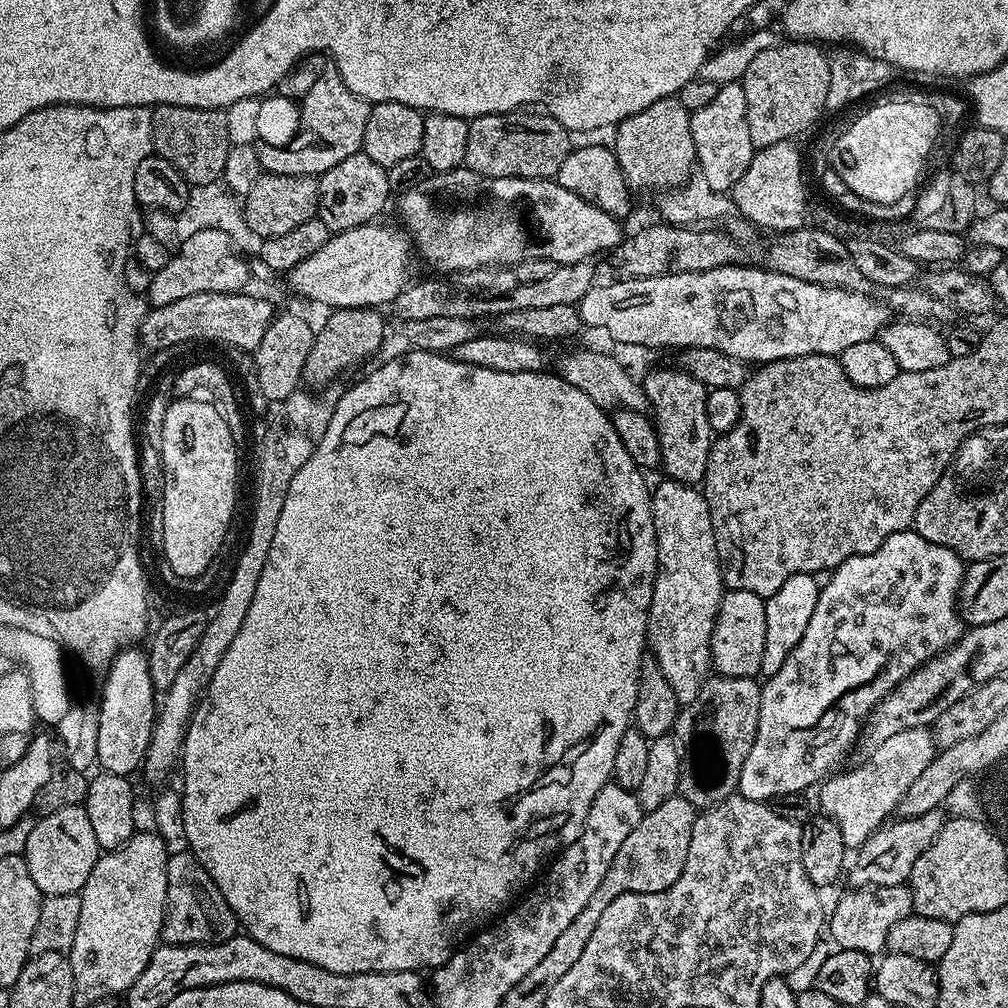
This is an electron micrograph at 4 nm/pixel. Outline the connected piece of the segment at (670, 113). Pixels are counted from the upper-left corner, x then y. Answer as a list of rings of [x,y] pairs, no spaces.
[[[679,98],[659,100],[646,106],[646,110],[638,110],[638,114],[615,125],[615,132],[616,161],[620,163],[622,174],[628,179],[628,187],[633,190],[675,189],[683,185],[697,167],[696,147],[692,137],[692,118]]]

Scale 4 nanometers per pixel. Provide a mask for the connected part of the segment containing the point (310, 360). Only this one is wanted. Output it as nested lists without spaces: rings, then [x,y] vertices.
[[[337,308],[327,313],[321,328],[315,329],[312,349],[306,358],[303,383],[312,390],[323,390],[335,384],[343,372],[372,356],[384,344],[384,320],[375,308]]]

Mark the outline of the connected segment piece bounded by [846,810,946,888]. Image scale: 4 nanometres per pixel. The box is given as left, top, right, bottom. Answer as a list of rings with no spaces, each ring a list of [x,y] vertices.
[[[937,810],[921,816],[896,818],[885,823],[855,853],[856,865],[853,866],[852,873],[848,872],[846,876],[849,885],[852,888],[877,888],[905,883],[912,875],[914,862],[918,862],[918,858],[922,858],[934,838],[938,838],[945,819],[945,813]]]

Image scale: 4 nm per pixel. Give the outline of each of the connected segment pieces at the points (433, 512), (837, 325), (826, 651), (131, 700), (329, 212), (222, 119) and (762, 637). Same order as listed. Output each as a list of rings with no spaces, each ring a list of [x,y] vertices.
[[[408,350],[408,353],[406,353],[406,354],[405,354],[405,356],[396,356],[396,357],[394,357],[394,358],[393,358],[393,360],[388,360],[388,361],[386,361],[386,362],[385,362],[385,364],[384,364],[384,365],[382,365],[382,366],[381,366],[381,368],[376,368],[376,369],[374,369],[374,370],[373,370],[373,372],[372,372],[372,373],[370,373],[370,374],[369,374],[369,376],[364,376],[364,377],[362,377],[362,378],[361,378],[361,380],[360,380],[360,381],[358,381],[358,382],[357,382],[357,384],[356,384],[356,385],[354,385],[354,386],[353,386],[353,388],[352,388],[352,389],[350,389],[350,390],[349,390],[349,392],[348,392],[348,389],[347,389],[347,391],[345,391],[345,392],[344,392],[344,393],[343,393],[343,395],[341,395],[341,398],[340,398],[340,401],[339,401],[339,402],[337,402],[337,404],[336,404],[336,409],[335,409],[335,410],[334,410],[334,414],[333,414],[333,415],[332,415],[332,417],[331,417],[331,418],[330,418],[330,426],[326,426],[326,434],[322,434],[322,442],[318,442],[318,446],[317,446],[317,447],[316,447],[316,449],[315,449],[315,450],[314,450],[314,454],[310,454],[310,458],[306,458],[306,466],[302,466],[302,470],[298,470],[298,474],[294,474],[294,482],[290,482],[290,486],[289,486],[289,487],[288,487],[288,489],[287,489],[287,490],[286,490],[286,503],[284,503],[284,505],[282,505],[282,514],[281,514],[281,515],[280,515],[280,516],[279,516],[279,518],[278,518],[278,530],[274,530],[274,542],[273,542],[273,543],[272,543],[272,545],[271,545],[271,546],[270,546],[270,550],[269,550],[269,551],[268,551],[268,557],[267,557],[267,558],[266,558],[266,566],[265,566],[265,567],[264,567],[264,569],[263,569],[263,570],[262,570],[262,578],[258,578],[258,590],[254,590],[254,602],[250,602],[250,610],[246,610],[246,619],[245,619],[245,620],[244,620],[244,621],[243,621],[243,622],[242,622],[242,627],[240,627],[240,628],[239,628],[239,629],[238,629],[238,634],[237,634],[237,635],[236,635],[236,637],[234,637],[234,642],[230,642],[230,650],[226,650],[226,654],[222,654],[222,662],[218,662],[218,670],[214,670],[214,678],[210,678],[210,682],[209,682],[209,683],[208,683],[208,690],[207,690],[207,693],[206,693],[206,695],[205,695],[205,696],[204,696],[204,697],[203,697],[203,699],[201,699],[201,701],[200,701],[200,703],[199,703],[199,704],[197,704],[197,706],[196,706],[196,711],[195,711],[195,712],[193,712],[193,714],[192,714],[192,721],[191,721],[191,722],[190,722],[190,723],[188,723],[188,733],[187,733],[187,734],[185,734],[185,736],[184,736],[184,746],[183,746],[183,749],[182,749],[182,768],[183,768],[183,764],[184,764],[184,788],[183,788],[183,787],[182,787],[182,819],[183,819],[183,820],[184,820],[184,822],[185,822],[185,825],[186,825],[186,838],[187,838],[187,839],[188,839],[188,846],[189,846],[189,849],[190,849],[190,851],[191,851],[191,853],[192,853],[192,855],[194,855],[194,856],[196,856],[196,857],[197,857],[197,858],[198,858],[198,862],[199,862],[199,863],[200,863],[200,864],[201,864],[201,866],[203,866],[203,868],[204,868],[204,869],[205,869],[205,870],[206,870],[206,874],[210,874],[210,878],[214,878],[214,882],[215,882],[215,883],[216,883],[216,885],[217,885],[217,886],[218,886],[218,890],[222,890],[222,898],[226,898],[226,902],[227,902],[227,903],[228,903],[228,905],[229,905],[229,906],[230,906],[230,910],[234,910],[234,914],[235,914],[235,915],[236,915],[236,919],[237,919],[237,921],[238,921],[238,924],[239,924],[239,927],[240,927],[240,928],[241,928],[241,929],[243,929],[243,931],[244,931],[244,932],[245,932],[245,933],[247,933],[247,935],[249,935],[249,936],[252,936],[252,937],[254,937],[254,938],[255,938],[255,940],[256,940],[256,941],[258,941],[258,943],[259,943],[259,944],[261,944],[261,945],[262,945],[262,946],[266,946],[266,950],[274,950],[274,954],[286,954],[286,958],[298,958],[298,959],[299,959],[299,960],[301,960],[301,961],[302,961],[302,962],[310,962],[310,963],[311,963],[311,964],[313,964],[313,965],[314,965],[314,966],[322,966],[322,970],[330,970],[330,971],[331,971],[331,972],[337,972],[337,973],[338,973],[338,974],[358,974],[358,973],[359,973],[359,972],[420,972],[420,971],[421,971],[421,970],[425,970],[425,969],[424,969],[424,968],[428,968],[428,969],[427,969],[427,970],[435,970],[435,969],[438,969],[438,968],[441,968],[441,967],[442,967],[442,965],[444,965],[444,964],[445,964],[445,963],[446,963],[446,962],[447,962],[447,961],[448,961],[448,959],[450,959],[450,958],[451,958],[451,956],[452,956],[452,953],[453,953],[453,952],[455,952],[455,951],[457,951],[457,949],[459,949],[459,948],[460,948],[460,947],[461,947],[461,944],[462,944],[462,942],[464,942],[464,941],[467,941],[467,940],[468,940],[468,939],[469,939],[469,937],[471,937],[471,936],[472,936],[472,935],[473,935],[473,934],[476,934],[476,933],[479,933],[479,932],[480,932],[480,931],[481,931],[481,929],[483,929],[483,928],[484,928],[484,927],[485,927],[485,925],[487,925],[487,924],[488,924],[488,923],[489,923],[489,922],[492,922],[492,921],[495,921],[495,920],[496,920],[496,919],[497,919],[497,917],[499,917],[499,916],[500,916],[500,915],[501,915],[501,913],[503,913],[503,912],[504,912],[504,911],[505,911],[505,909],[507,909],[507,908],[508,908],[508,907],[509,907],[509,905],[511,905],[511,904],[512,904],[512,903],[513,903],[513,901],[515,901],[515,900],[516,900],[516,899],[517,899],[517,897],[519,897],[519,896],[520,896],[520,895],[521,895],[521,893],[523,893],[523,892],[524,892],[524,891],[525,891],[525,889],[527,889],[527,888],[528,888],[528,887],[529,887],[529,885],[531,885],[531,884],[532,884],[532,883],[533,883],[533,881],[535,881],[535,880],[536,880],[536,879],[537,879],[537,876],[536,876],[536,871],[538,871],[538,870],[539,870],[539,868],[540,868],[540,867],[542,867],[542,868],[541,868],[541,869],[543,869],[543,868],[544,868],[544,867],[545,867],[545,865],[547,865],[547,864],[548,864],[548,863],[549,863],[549,861],[551,861],[551,860],[552,860],[552,859],[553,859],[553,857],[555,857],[555,856],[556,856],[556,855],[557,855],[557,854],[559,854],[559,853],[561,853],[561,852],[563,852],[563,851],[564,851],[564,849],[566,849],[566,848],[569,848],[569,846],[571,846],[571,844],[572,844],[572,843],[573,843],[573,842],[575,842],[575,840],[576,840],[576,839],[577,839],[577,838],[578,838],[578,834],[582,834],[582,830],[583,830],[583,829],[584,829],[584,823],[585,823],[585,822],[586,822],[586,814],[590,814],[590,806],[591,806],[591,805],[592,805],[592,803],[593,803],[593,802],[594,802],[594,798],[595,798],[595,797],[596,797],[596,795],[597,795],[597,794],[598,794],[598,790],[602,790],[602,786],[606,786],[606,785],[607,785],[607,784],[609,784],[609,783],[610,783],[610,781],[611,781],[611,780],[612,780],[612,771],[613,771],[613,770],[614,770],[614,754],[615,754],[615,753],[616,753],[616,752],[617,752],[617,750],[618,750],[618,742],[622,742],[622,734],[623,734],[623,733],[624,733],[624,731],[625,731],[625,730],[626,730],[626,729],[627,729],[627,728],[628,728],[628,727],[630,727],[630,717],[631,717],[631,715],[632,715],[632,711],[633,711],[633,710],[634,710],[634,706],[635,706],[635,705],[636,705],[636,695],[637,695],[637,694],[638,694],[638,678],[639,678],[639,677],[640,677],[640,663],[641,663],[641,662],[642,662],[642,658],[643,658],[643,657],[644,657],[644,655],[645,655],[645,654],[646,654],[646,645],[647,645],[647,642],[648,642],[648,611],[649,611],[649,610],[650,610],[650,598],[651,598],[651,597],[652,597],[652,595],[653,595],[653,594],[654,594],[654,578],[655,578],[655,577],[656,577],[656,523],[655,523],[655,522],[654,522],[654,518],[653,518],[653,517],[652,517],[652,494],[651,494],[651,491],[650,491],[650,484],[647,484],[647,482],[646,482],[646,481],[644,481],[644,476],[645,476],[645,473],[644,473],[644,472],[643,472],[643,471],[642,471],[642,470],[641,470],[641,468],[640,468],[640,467],[638,467],[638,466],[637,466],[637,464],[636,464],[636,463],[635,463],[635,462],[634,462],[634,458],[630,458],[630,454],[626,454],[626,446],[622,446],[622,438],[618,438],[618,434],[617,434],[617,433],[616,433],[616,431],[614,431],[614,430],[613,430],[613,428],[612,428],[612,422],[611,422],[611,419],[610,419],[610,416],[609,416],[609,413],[608,413],[608,412],[607,412],[607,411],[605,411],[605,409],[603,409],[603,408],[600,408],[600,407],[599,407],[599,406],[598,406],[598,405],[596,405],[596,403],[594,403],[594,402],[593,402],[593,400],[592,400],[592,399],[591,399],[591,398],[586,398],[586,394],[582,394],[582,390],[578,390],[578,386],[570,386],[570,382],[566,382],[566,381],[565,381],[565,380],[564,380],[564,379],[562,379],[562,378],[561,378],[561,377],[560,377],[560,376],[559,376],[559,374],[553,374],[553,373],[552,373],[552,372],[551,372],[551,371],[548,371],[548,370],[545,370],[545,371],[543,371],[543,372],[519,372],[519,373],[518,373],[518,374],[506,374],[506,373],[505,373],[505,372],[503,372],[503,371],[502,371],[502,370],[486,370],[486,369],[485,369],[485,368],[483,368],[483,367],[482,367],[482,366],[470,366],[470,365],[469,365],[469,364],[463,364],[463,363],[462,363],[462,362],[458,362],[458,361],[457,361],[457,360],[453,360],[453,359],[452,359],[452,357],[451,357],[451,355],[448,355],[448,354],[441,354],[441,353],[438,353],[438,352],[417,352],[417,351],[415,351],[415,350]]]
[[[728,264],[705,272],[669,272],[663,276],[598,286],[580,300],[578,315],[587,327],[589,324],[592,328],[601,328],[610,339],[620,344],[675,350],[709,348],[722,350],[722,354],[730,354],[745,362],[756,360],[757,365],[810,354],[839,357],[857,342],[877,339],[890,323],[888,305],[877,300],[875,295],[802,282],[802,278],[790,278],[790,274],[773,272],[763,266],[748,267]]]
[[[915,530],[890,534],[890,538],[886,538],[886,542],[882,542],[882,546],[878,546],[878,550],[874,550],[865,556],[852,556],[846,562],[837,566],[834,579],[827,584],[825,589],[820,590],[818,606],[814,606],[814,614],[810,617],[810,623],[802,634],[802,642],[798,642],[798,646],[794,646],[794,650],[790,650],[790,658],[786,658],[786,662],[782,662],[782,670],[778,670],[773,676],[767,677],[763,681],[760,690],[760,705],[758,706],[758,730],[754,738],[754,746],[750,746],[750,754],[746,754],[746,762],[742,766],[739,795],[751,800],[770,802],[778,794],[807,793],[808,788],[813,787],[815,789],[817,785],[832,776],[841,767],[839,764],[843,762],[848,747],[855,740],[857,743],[868,715],[876,709],[876,705],[887,698],[911,672],[921,668],[933,656],[938,656],[941,652],[951,648],[960,639],[962,621],[958,607],[958,597],[960,585],[964,582],[965,571],[965,561],[957,552],[922,538]]]
[[[129,646],[121,648],[113,658],[111,664],[107,665],[104,676],[104,689],[100,692],[100,712],[95,713],[96,726],[96,756],[100,759],[99,767],[106,772],[113,772],[119,776],[131,777],[132,771],[139,769],[144,762],[144,756],[148,753],[152,727],[156,721],[156,710],[158,707],[158,693],[156,687],[150,682],[150,666],[148,665],[147,651],[139,647]]]
[[[363,150],[342,158],[338,166],[320,173],[318,177],[318,218],[326,222],[329,233],[345,232],[354,226],[371,224],[388,204],[388,170]]]
[[[158,104],[152,108],[152,146],[155,155],[166,158],[189,185],[214,184],[223,177],[226,154],[232,143],[226,134],[226,114],[219,108],[195,108]]]
[[[728,590],[720,600],[720,609],[716,615],[716,625],[710,638],[710,654],[712,667],[719,675],[753,678],[761,675],[762,646],[766,646],[766,606],[765,597],[750,594],[750,590]]]

